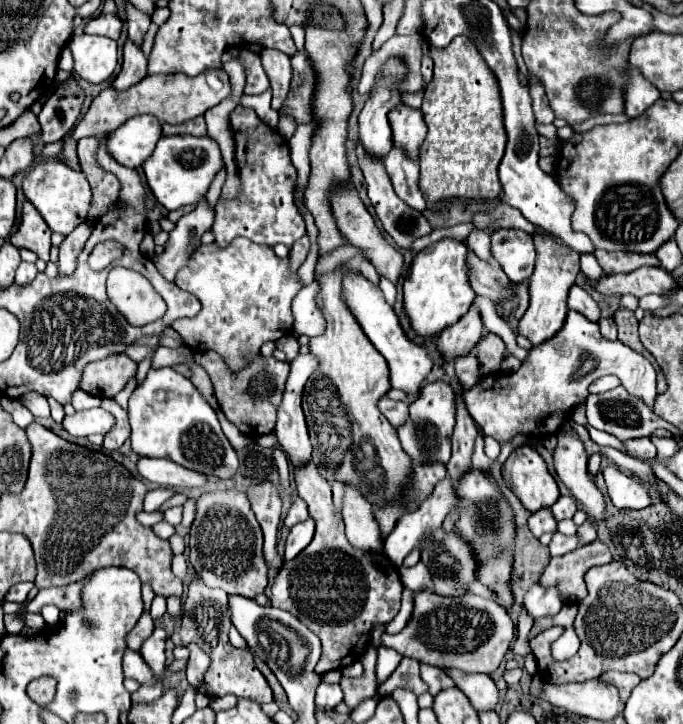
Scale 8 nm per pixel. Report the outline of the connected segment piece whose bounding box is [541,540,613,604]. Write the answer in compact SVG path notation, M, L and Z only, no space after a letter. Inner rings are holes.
M593 540L585 546L575 548L567 556L551 558L541 580L543 580L543 584L557 584L561 590L563 602L575 604L587 596L583 574L589 568L593 568L597 564L609 564L611 560L613 560L613 556L611 556L607 544L603 544L601 540Z

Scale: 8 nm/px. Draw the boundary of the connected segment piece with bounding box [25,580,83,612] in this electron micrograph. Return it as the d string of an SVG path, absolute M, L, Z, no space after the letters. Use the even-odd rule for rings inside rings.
M83 580L81 582L71 582L67 586L59 586L59 588L43 588L25 606L25 610L39 612L41 606L45 606L45 604L55 604L59 610L79 608L81 606L81 588L83 588Z

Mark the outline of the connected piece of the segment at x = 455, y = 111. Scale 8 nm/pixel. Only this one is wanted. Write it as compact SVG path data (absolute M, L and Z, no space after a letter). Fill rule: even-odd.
M465 36L451 40L447 48L429 48L429 56L435 62L435 74L425 88L421 106L429 132L419 152L419 188L431 202L451 196L493 200L499 196L497 166L507 144L499 84L475 44Z

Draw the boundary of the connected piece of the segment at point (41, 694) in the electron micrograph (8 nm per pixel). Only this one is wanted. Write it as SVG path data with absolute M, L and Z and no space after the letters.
M43 676L43 678L37 678L37 680L33 680L31 684L29 684L29 696L31 696L31 700L35 700L39 706L45 706L45 704L49 704L51 702L51 698L55 696L55 678L47 678L47 676Z

